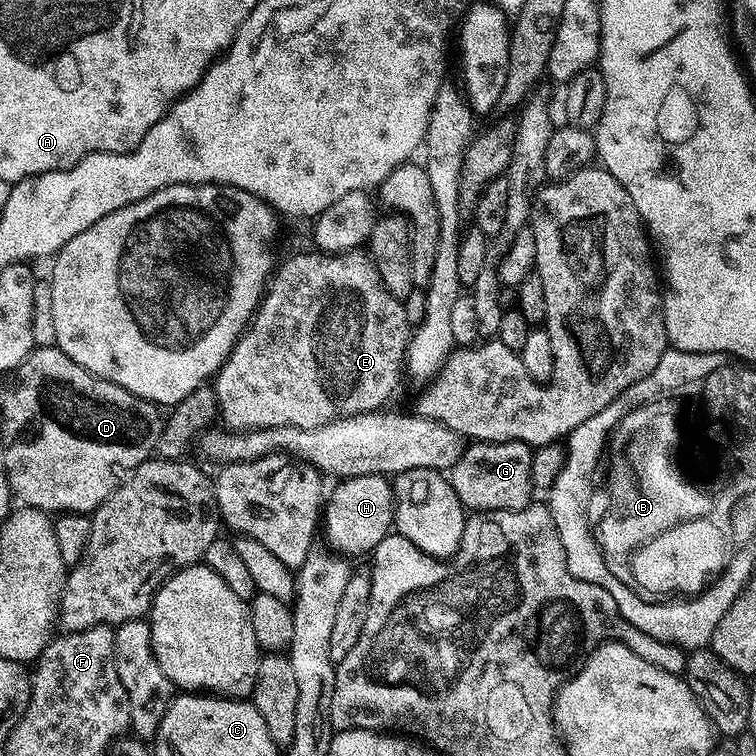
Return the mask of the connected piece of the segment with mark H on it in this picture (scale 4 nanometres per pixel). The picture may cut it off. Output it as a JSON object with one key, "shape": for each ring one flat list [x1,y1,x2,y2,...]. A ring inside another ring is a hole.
{"shape":[[349,476,341,479,336,489,331,489,330,495,326,500,326,507,322,512,323,529,330,530,331,538,338,544,337,547,350,558,370,554,393,531,394,517,396,515,396,497,393,485,387,476]]}

